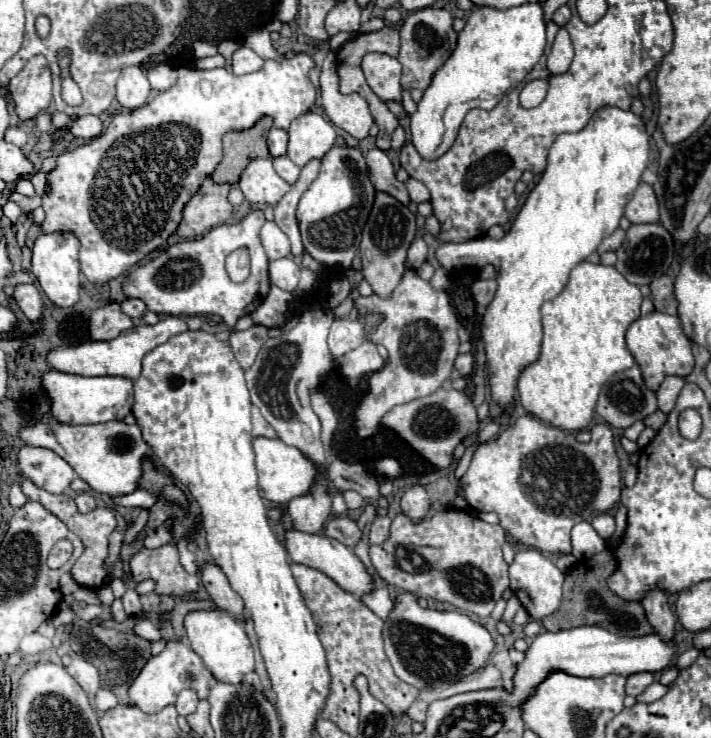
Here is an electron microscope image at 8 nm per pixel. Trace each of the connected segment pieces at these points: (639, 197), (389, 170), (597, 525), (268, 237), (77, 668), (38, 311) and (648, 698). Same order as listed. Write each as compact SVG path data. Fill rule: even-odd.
M640 184L634 192L634 196L628 200L624 208L624 216L632 224L646 224L646 222L658 222L658 202L654 196L652 186Z
M372 148L366 154L366 162L368 162L368 168L370 168L372 182L374 182L376 190L386 192L386 194L394 196L398 202L402 202L404 206L408 206L410 204L408 190L406 190L406 186L402 182L396 180L394 166L392 166L390 158L386 156L386 152L380 150L380 148Z
M598 514L598 516L594 516L592 526L594 526L594 530L596 530L604 540L608 540L608 538L614 534L614 518L612 518L610 514Z
M274 222L264 224L260 238L262 238L262 246L268 254L268 260L278 260L278 258L284 258L290 254L288 236Z
M74 658L72 664L68 666L70 676L84 688L84 692L88 696L94 696L96 690L100 688L100 678L98 678L98 670L86 662L84 658Z
M20 284L14 290L14 300L18 304L18 308L26 314L26 318L30 322L40 322L42 314L44 314L44 302L40 298L40 292L34 284Z
M654 682L654 684L650 684L650 686L638 696L638 702L656 702L656 700L660 700L668 690L670 690L670 686L664 686L664 684L660 684L660 682Z

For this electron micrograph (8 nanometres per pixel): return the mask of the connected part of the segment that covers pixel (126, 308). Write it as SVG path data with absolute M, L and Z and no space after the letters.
M124 300L122 304L120 304L120 308L122 308L122 312L124 314L128 314L130 318L142 318L142 314L146 312L146 306L144 306L144 302L140 302L140 300Z

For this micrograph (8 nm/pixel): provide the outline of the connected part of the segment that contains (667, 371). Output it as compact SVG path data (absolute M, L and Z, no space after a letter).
M650 312L646 316L640 316L636 322L630 324L626 332L626 346L636 358L636 362L642 368L646 386L650 390L658 390L660 382L670 376L688 376L694 368L694 356L690 352L690 340L684 336L680 320L676 316L668 316L662 312Z

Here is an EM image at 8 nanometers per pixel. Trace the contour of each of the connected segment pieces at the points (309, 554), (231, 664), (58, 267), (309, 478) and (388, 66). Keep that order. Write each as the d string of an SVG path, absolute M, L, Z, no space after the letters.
M288 528L288 530L284 530L284 546L286 546L286 552L292 558L292 562L304 564L304 566L310 566L310 568L316 568L316 570L324 572L346 592L362 596L370 590L372 578L366 572L364 564L354 556L354 552L348 546L340 544L338 540L328 538L324 534L308 534L308 532L300 532L296 528Z
M192 610L184 618L184 628L192 650L202 656L204 666L212 672L218 682L240 684L240 680L254 670L252 644L244 632L242 622L236 620L232 614L224 610Z
M52 232L52 234L38 234L32 246L32 272L36 274L44 294L62 308L74 306L80 294L80 264L78 264L78 250L80 240L74 232Z
M258 436L258 438L254 438L254 452L256 452L258 488L260 488L264 500L284 504L310 490L314 476L316 476L316 466L308 458L304 458L298 448L288 446L278 438L272 440L272 438Z
M366 54L362 60L362 70L368 86L384 100L402 104L402 90L398 84L400 62L388 54Z

